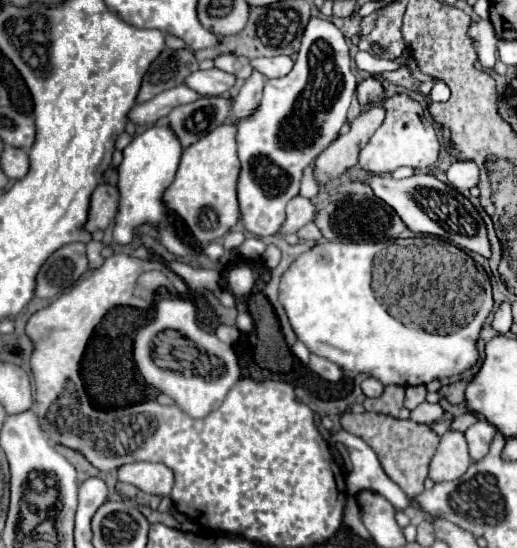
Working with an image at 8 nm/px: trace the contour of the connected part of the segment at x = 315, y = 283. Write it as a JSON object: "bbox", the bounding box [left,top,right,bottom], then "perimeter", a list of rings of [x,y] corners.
{"bbox":[279,240,493,386],"perimeter":[[[334,240],[315,244],[311,250],[301,254],[283,274],[279,284],[279,302],[285,308],[287,316],[291,318],[291,326],[297,334],[297,338],[317,356],[323,356],[331,362],[335,362],[343,370],[363,372],[369,374],[383,384],[399,384],[399,386],[417,386],[427,384],[431,380],[443,380],[453,378],[465,372],[469,366],[477,360],[477,338],[483,328],[485,318],[493,310],[493,296],[487,294],[481,302],[481,308],[477,310],[475,318],[459,328],[453,334],[431,334],[425,330],[409,328],[387,314],[387,310],[377,302],[371,290],[371,264],[373,256],[381,250],[379,242],[361,242],[352,240]]]}

